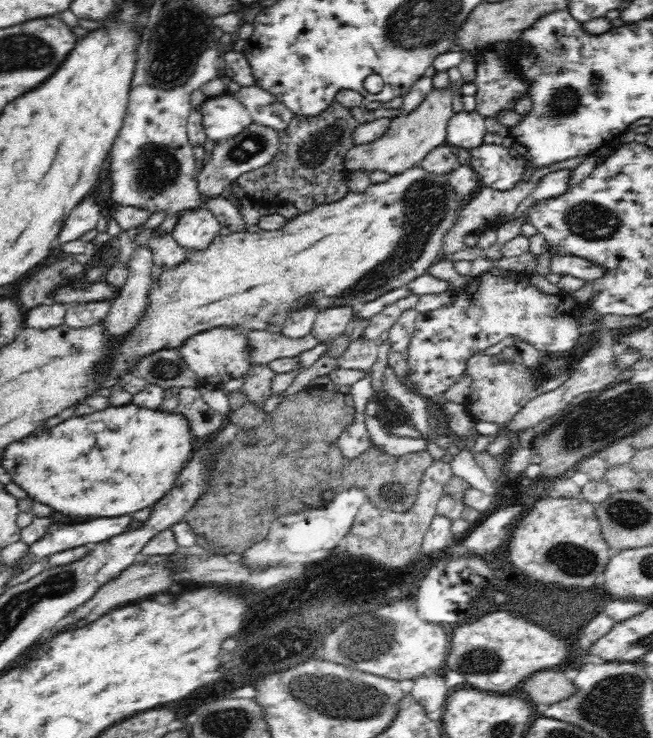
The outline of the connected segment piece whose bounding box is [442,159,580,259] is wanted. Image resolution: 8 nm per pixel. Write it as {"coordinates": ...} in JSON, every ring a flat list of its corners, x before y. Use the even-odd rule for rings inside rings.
{"coordinates":[[566,159,562,162,555,162,554,164,537,166,534,168,532,176,528,180,518,180,516,186,510,190,498,190,490,186,482,184,478,191,472,194,470,198,463,202,462,208,459,210,459,218,455,225,444,235,443,238,443,256,442,258,450,258,452,254,456,254,459,250,466,250,468,244,466,243,466,236,468,234,484,233,486,230,497,229,505,221,513,218,513,209,524,200,529,194,532,194,538,180,546,174,551,172,558,172,558,170,573,170,578,168,576,159]]}

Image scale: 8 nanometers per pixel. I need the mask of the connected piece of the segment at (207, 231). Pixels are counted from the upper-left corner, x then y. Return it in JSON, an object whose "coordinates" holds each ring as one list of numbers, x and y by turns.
{"coordinates":[[186,209,179,213,171,233,185,249,203,249,220,232,220,227,218,219,208,209]]}

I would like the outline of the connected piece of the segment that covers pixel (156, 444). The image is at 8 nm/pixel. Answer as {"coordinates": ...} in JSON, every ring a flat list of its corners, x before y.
{"coordinates":[[128,404,124,408,104,408,82,418,68,418,40,436,16,442,8,446,2,464,12,474,12,482,28,492,31,500,48,504,66,516,124,516,150,508,174,488,176,478,190,462,196,439,182,414]]}

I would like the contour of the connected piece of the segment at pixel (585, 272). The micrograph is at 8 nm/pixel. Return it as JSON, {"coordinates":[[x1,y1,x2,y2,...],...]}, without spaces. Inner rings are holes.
{"coordinates":[[550,250,553,257,550,270,560,275,572,275,592,283,594,280,604,278,606,267,598,265,588,259,576,256,560,256]]}

